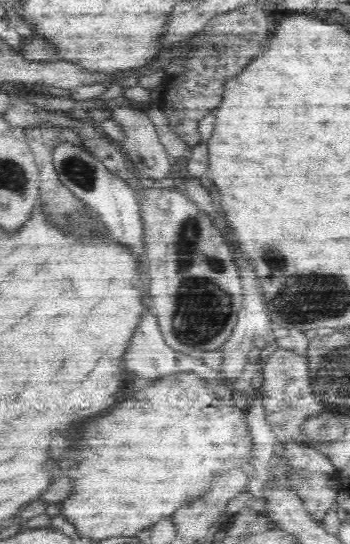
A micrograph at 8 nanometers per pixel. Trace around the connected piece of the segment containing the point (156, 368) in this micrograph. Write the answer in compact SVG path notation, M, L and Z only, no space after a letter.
M143 295L141 299L143 299L143 311L141 311L137 327L135 327L131 339L129 339L129 345L125 349L125 357L123 357L125 367L129 371L137 373L137 376L144 376L154 380L181 373L195 373L201 379L203 377L213 377L215 379L215 370L202 363L201 359L185 355L185 353L181 353L165 343L165 339L161 335L161 329L159 329L159 323L157 323L157 317L153 315L151 307L147 305L149 297Z

